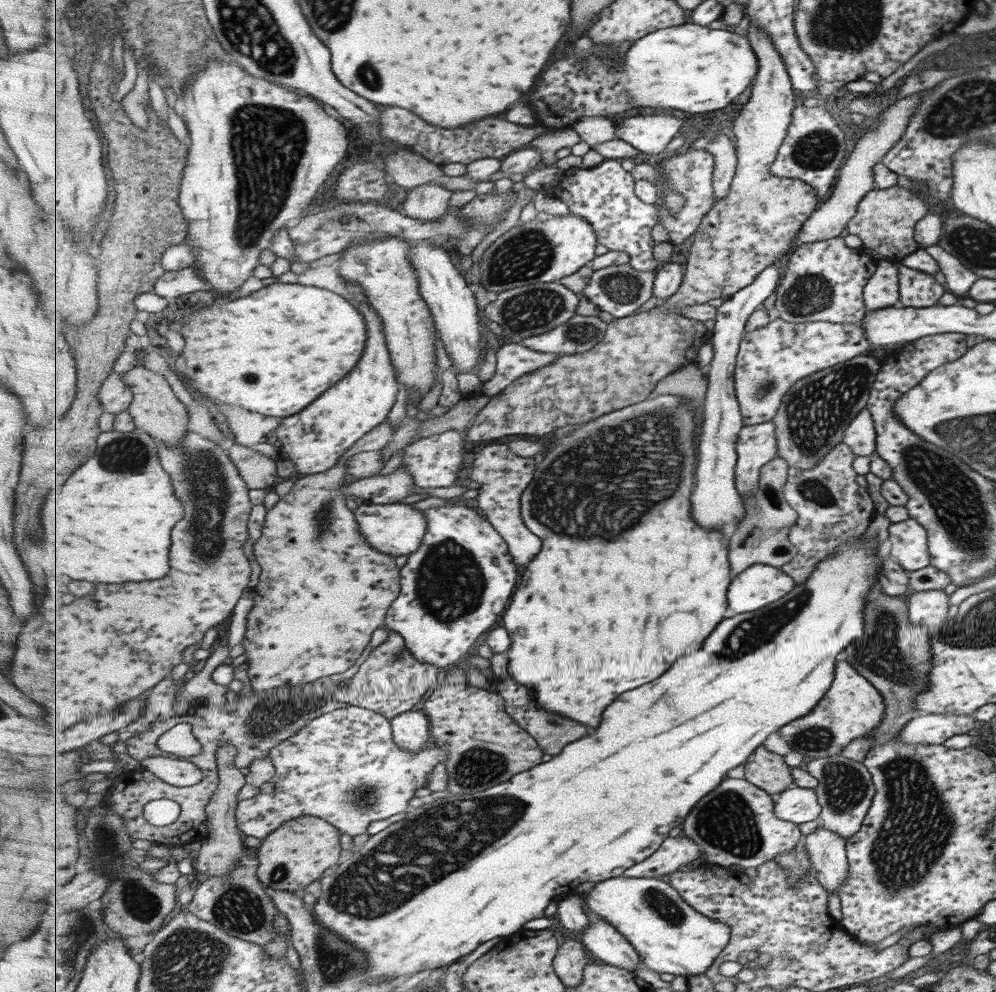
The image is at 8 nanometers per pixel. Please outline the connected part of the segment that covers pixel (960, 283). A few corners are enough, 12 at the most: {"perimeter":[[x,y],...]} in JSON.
{"perimeter":[[936,244],[923,250],[936,260],[946,291],[965,296],[978,277]]}

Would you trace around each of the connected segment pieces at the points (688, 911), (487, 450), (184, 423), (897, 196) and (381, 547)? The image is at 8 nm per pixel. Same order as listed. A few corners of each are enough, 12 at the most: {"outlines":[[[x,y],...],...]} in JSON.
{"outlines":[[[624,874],[584,898],[647,968],[703,974],[731,927],[657,878]],[[483,447],[470,480],[478,507],[518,565],[541,552],[522,517],[535,458]],[[123,375],[136,426],[170,447],[189,433],[189,410],[165,376]],[[896,184],[871,189],[844,233],[887,260],[918,249],[927,212]],[[411,504],[354,510],[360,531],[383,554],[419,550],[428,529]]]}

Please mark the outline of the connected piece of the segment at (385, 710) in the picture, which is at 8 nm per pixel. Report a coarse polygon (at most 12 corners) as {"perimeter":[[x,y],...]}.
{"perimeter":[[401,634],[371,651],[339,702],[392,720],[419,707],[439,667]]}

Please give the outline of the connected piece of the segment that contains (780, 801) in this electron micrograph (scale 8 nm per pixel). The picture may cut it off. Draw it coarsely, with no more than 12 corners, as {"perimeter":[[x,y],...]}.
{"perimeter":[[793,786],[772,797],[777,817],[799,825],[816,821],[813,789]]}

